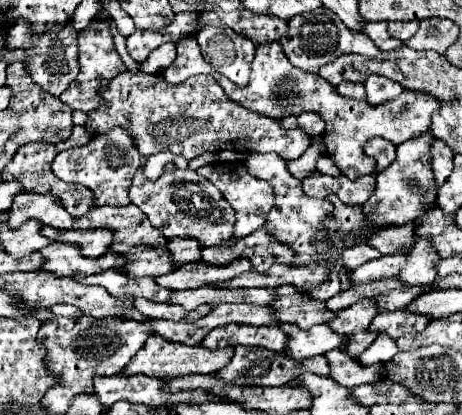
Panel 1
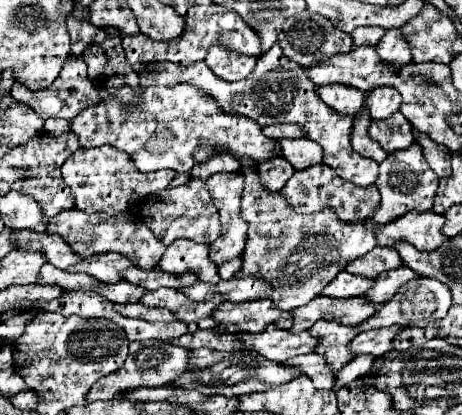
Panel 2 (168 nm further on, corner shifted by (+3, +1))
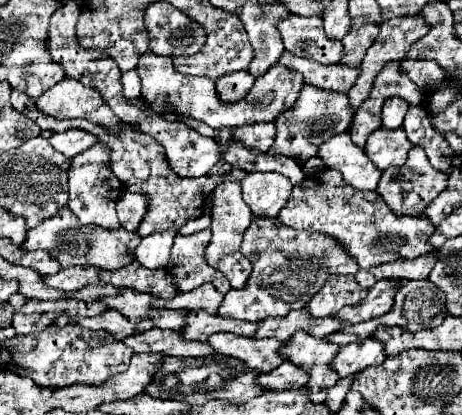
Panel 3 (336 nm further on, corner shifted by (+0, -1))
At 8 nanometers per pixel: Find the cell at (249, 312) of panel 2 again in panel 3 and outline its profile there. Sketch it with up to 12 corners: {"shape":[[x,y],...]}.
{"shape":[[188,311],[182,339],[204,341],[212,333],[252,337],[256,323]]}

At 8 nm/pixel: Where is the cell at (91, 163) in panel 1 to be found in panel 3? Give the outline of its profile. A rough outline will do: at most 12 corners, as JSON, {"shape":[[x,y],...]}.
{"shape":[[96,143],[70,161],[68,207],[82,225],[118,229],[122,183]]}

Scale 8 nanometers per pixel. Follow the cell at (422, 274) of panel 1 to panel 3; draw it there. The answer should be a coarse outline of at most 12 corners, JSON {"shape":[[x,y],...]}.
{"shape":[[376,283],[358,305],[342,307],[336,319],[360,323],[388,313],[398,287]]}

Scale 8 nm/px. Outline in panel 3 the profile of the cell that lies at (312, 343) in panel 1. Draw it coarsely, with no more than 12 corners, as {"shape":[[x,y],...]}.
{"shape":[[214,333],[208,345],[240,359],[246,371],[268,373],[282,363],[276,339]]}

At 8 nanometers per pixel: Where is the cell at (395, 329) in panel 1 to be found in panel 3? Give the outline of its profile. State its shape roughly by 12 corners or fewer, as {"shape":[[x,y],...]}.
{"shape":[[364,339],[340,347],[330,361],[340,377],[384,363],[384,345]]}

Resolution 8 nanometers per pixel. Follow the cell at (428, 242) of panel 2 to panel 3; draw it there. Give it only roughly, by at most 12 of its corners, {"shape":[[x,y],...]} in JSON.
{"shape":[[336,169],[294,187],[278,221],[330,235],[360,269],[434,249],[396,217]]}

